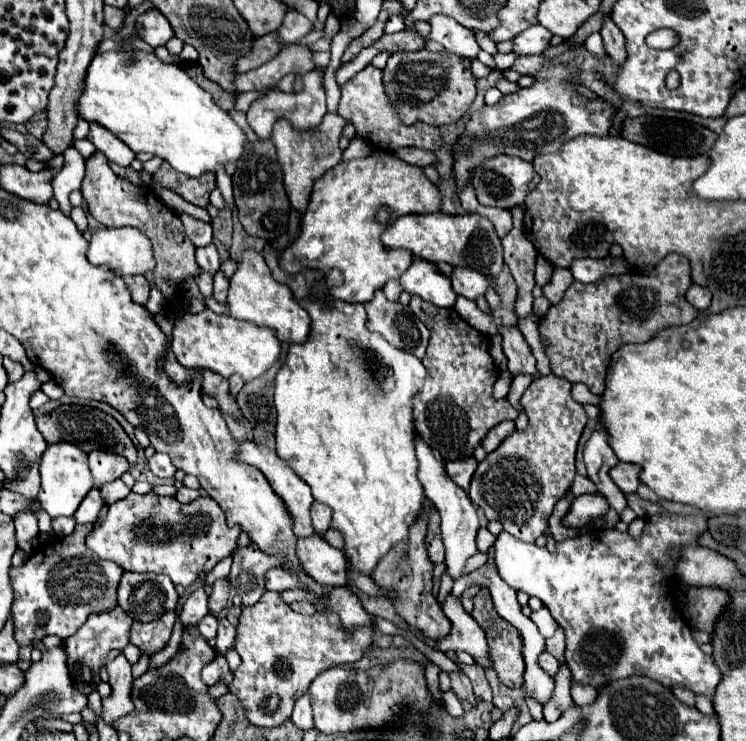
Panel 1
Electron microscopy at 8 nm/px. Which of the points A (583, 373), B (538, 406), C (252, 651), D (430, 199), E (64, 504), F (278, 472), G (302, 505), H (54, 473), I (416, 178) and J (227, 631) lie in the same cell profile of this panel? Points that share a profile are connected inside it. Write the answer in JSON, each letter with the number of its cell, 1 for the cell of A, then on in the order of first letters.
{"A":1,"B":2,"C":3,"D":4,"E":5,"F":6,"G":6,"H":5,"I":4,"J":7}

